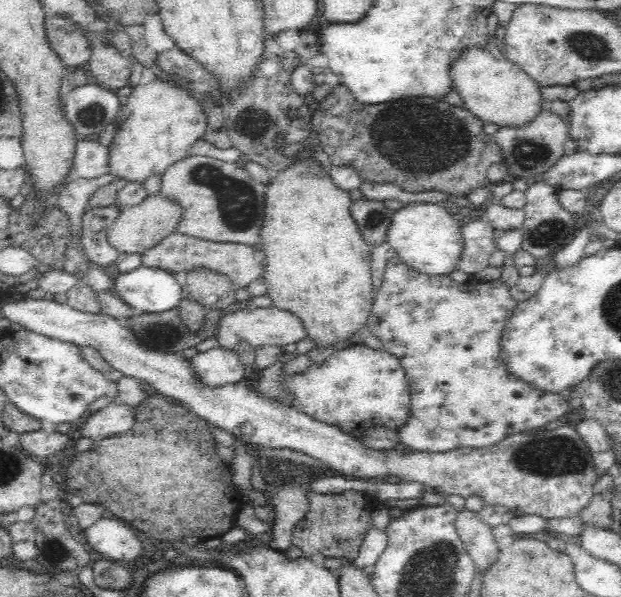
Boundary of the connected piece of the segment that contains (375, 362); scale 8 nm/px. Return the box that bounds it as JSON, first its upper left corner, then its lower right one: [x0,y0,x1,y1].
[273,342,411,443]

